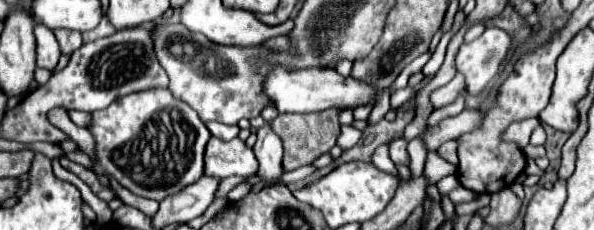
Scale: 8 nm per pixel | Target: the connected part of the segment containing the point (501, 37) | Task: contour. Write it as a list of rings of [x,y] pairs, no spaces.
[[[487,27],[481,37],[471,43],[463,43],[457,51],[457,71],[465,75],[467,87],[461,89],[459,99],[465,101],[467,89],[471,95],[481,95],[489,81],[499,73],[501,63],[511,47],[511,37],[507,31],[497,27]]]

